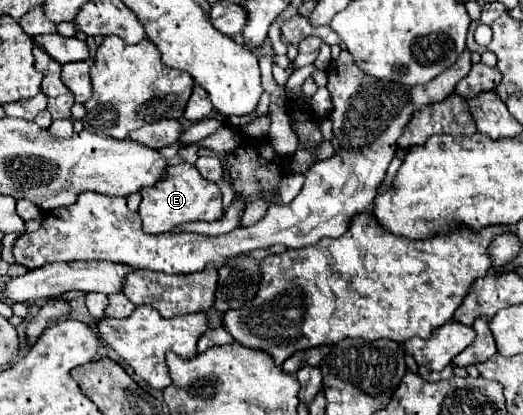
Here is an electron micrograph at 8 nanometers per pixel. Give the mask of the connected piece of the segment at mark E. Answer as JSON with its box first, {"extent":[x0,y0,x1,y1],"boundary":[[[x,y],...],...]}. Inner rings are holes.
{"extent":[138,163,222,233],"boundary":[[[180,163],[168,169],[168,177],[158,181],[158,185],[140,191],[142,201],[138,207],[138,215],[142,219],[144,233],[166,233],[174,227],[188,221],[216,221],[222,217],[222,193],[218,183],[204,179],[194,165]]]}

